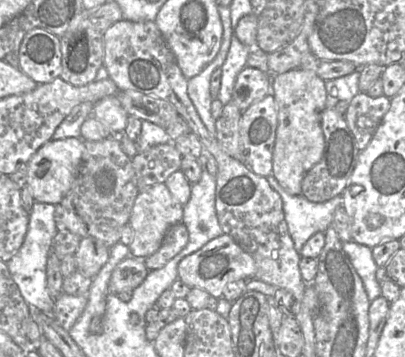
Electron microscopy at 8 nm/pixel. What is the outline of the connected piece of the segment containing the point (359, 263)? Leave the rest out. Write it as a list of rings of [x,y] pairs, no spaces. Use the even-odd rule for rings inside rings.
[[[351,241],[343,242],[343,249],[362,279],[369,301],[380,297],[382,295],[381,283],[376,276],[379,267],[373,258],[372,248]]]

